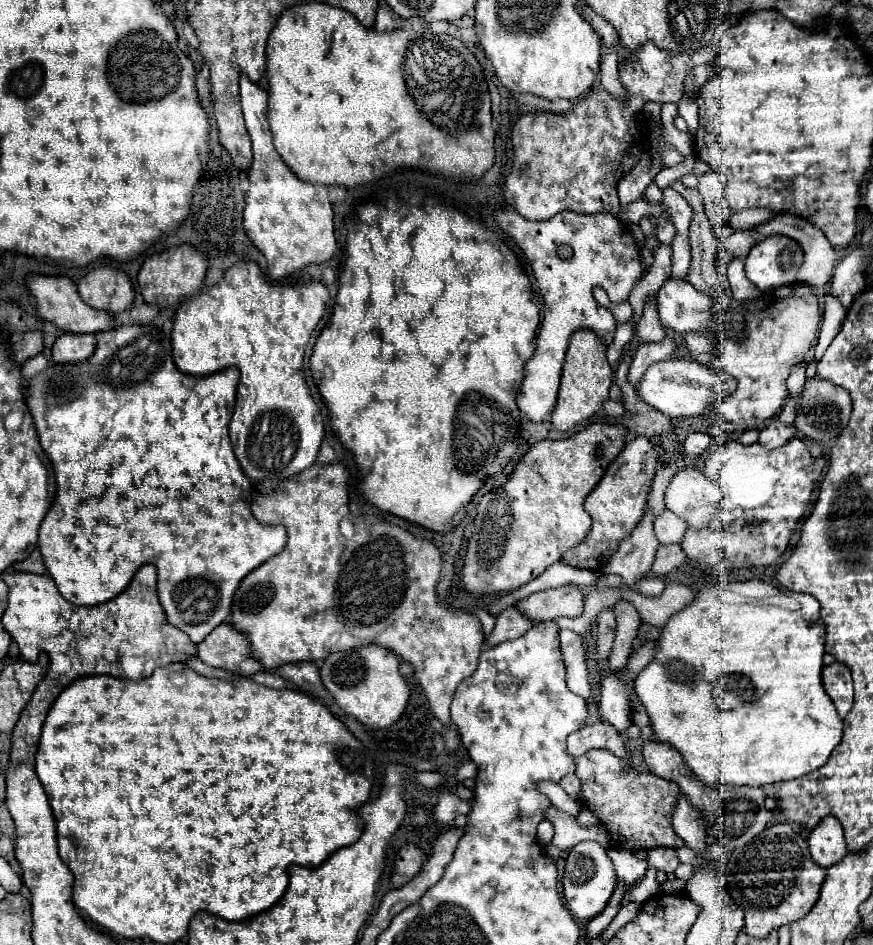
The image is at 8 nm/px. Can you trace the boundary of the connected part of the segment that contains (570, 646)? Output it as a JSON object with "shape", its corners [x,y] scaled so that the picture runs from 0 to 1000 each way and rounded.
{"shape":[[[641,667],[641,681],[644,681],[646,703],[648,703],[648,724],[653,732],[667,739],[676,739],[669,675],[655,667]]]}

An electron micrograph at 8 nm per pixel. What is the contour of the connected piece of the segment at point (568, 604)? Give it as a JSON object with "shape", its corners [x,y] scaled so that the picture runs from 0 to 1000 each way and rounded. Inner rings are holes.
{"shape":[[[648,618],[648,620],[612,626],[603,635],[593,637],[591,643],[596,643],[612,658],[628,658],[641,652],[651,652],[651,654],[664,652],[667,639],[669,639],[667,624],[662,620]]]}

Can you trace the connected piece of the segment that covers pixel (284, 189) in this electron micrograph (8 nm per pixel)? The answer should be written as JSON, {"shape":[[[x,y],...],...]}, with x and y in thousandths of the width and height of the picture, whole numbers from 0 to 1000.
{"shape":[[[279,78],[275,80],[275,106],[284,142],[289,146],[291,171],[284,182],[286,203],[279,220],[279,241],[289,258],[305,271],[312,296],[323,296],[348,286],[353,279],[371,279],[385,267],[383,224],[371,197],[346,193],[323,171],[312,152],[312,140],[305,125],[307,99]]]}

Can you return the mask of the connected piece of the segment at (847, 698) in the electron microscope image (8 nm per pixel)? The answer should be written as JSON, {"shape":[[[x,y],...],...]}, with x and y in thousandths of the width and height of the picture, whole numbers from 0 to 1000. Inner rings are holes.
{"shape":[[[953,701],[951,705],[942,707],[942,724],[951,741],[955,743],[962,760],[967,760],[976,749],[976,715],[971,705],[962,701]]]}

